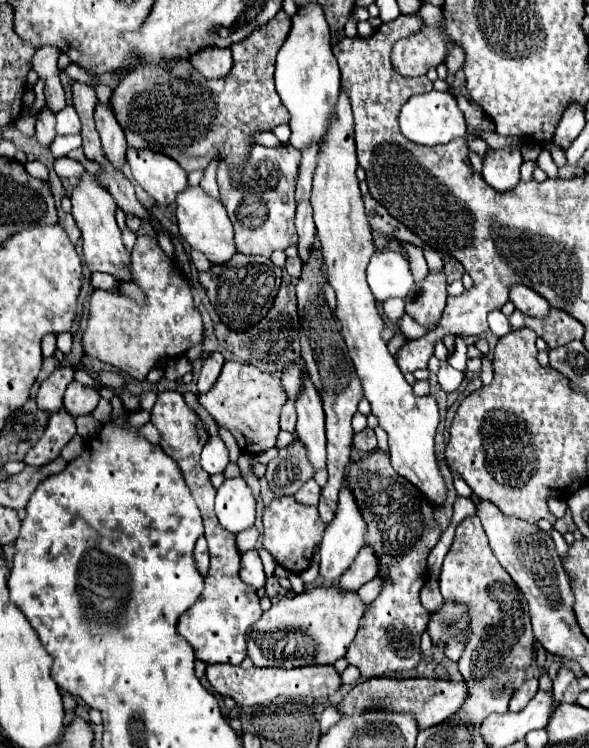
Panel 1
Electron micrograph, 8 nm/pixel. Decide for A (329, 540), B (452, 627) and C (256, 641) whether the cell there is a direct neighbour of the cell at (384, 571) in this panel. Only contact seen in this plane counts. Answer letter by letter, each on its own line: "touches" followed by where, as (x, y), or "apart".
A: touches (359, 510)
B: touches (428, 621)
C: touches (356, 631)

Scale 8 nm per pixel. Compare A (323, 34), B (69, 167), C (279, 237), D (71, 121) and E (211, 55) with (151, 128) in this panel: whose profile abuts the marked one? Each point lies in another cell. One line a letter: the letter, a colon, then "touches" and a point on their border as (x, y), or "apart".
A: touches (274, 74)
B: apart
C: touches (244, 157)
D: apart
E: touches (217, 78)

